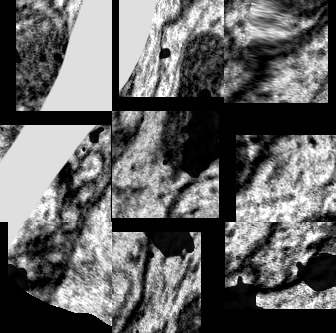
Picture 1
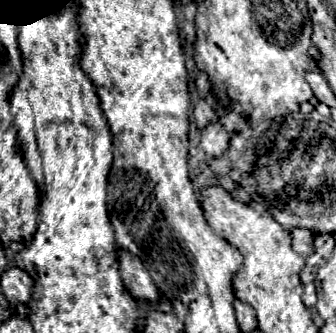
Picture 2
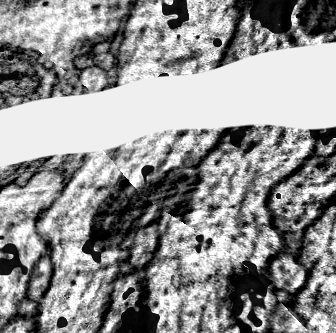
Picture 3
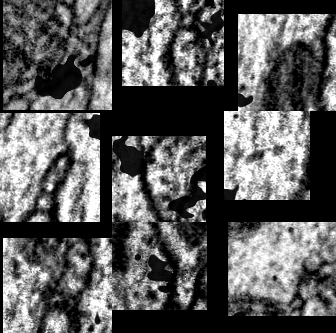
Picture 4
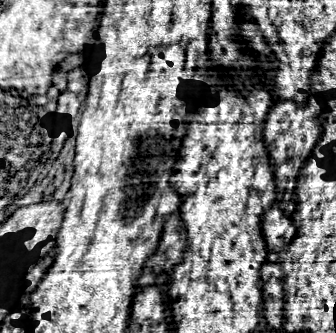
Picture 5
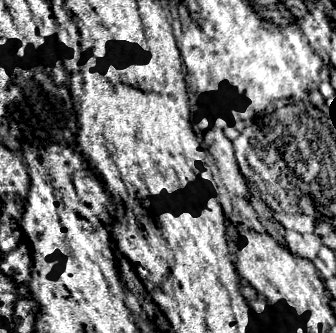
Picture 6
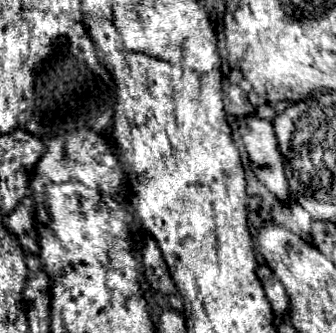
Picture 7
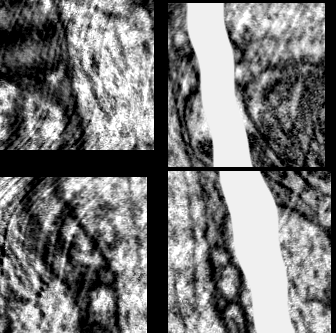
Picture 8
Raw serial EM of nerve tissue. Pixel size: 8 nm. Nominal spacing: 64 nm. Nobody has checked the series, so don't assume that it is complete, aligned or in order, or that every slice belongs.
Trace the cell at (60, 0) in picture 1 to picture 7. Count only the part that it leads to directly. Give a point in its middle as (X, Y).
(324, 235)

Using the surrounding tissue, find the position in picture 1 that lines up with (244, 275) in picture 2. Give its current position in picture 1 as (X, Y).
(170, 8)

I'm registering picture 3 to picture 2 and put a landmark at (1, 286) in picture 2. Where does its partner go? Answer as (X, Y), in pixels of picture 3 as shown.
(303, 281)

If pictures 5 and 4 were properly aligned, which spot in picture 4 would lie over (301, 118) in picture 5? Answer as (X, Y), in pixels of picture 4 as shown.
(184, 154)

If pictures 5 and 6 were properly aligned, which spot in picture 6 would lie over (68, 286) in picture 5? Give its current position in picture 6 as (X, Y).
(224, 317)

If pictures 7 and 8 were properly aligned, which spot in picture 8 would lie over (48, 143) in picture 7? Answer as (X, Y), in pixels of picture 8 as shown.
(20, 83)

